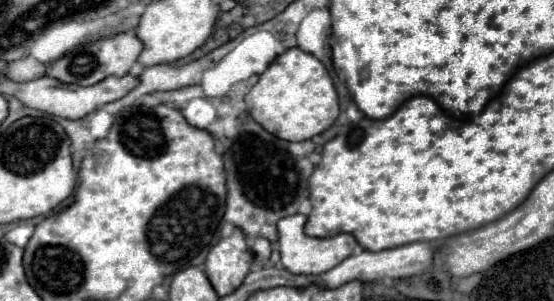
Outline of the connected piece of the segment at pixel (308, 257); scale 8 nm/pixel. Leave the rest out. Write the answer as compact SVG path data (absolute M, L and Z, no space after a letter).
M293 214L283 220L279 220L279 252L281 262L291 274L305 274L305 276L319 276L323 272L329 272L337 264L341 264L347 256L351 256L357 250L357 240L353 234L337 234L331 238L311 238L305 234L305 222L307 216Z

